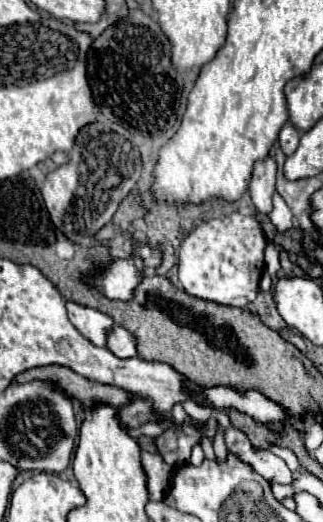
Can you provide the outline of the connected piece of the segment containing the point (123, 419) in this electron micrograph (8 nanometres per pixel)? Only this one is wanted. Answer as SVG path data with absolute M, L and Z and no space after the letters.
M139 398L139 400L131 400L129 404L121 406L117 410L117 418L121 422L121 428L137 428L145 422L151 422L151 412L155 412L151 402Z

